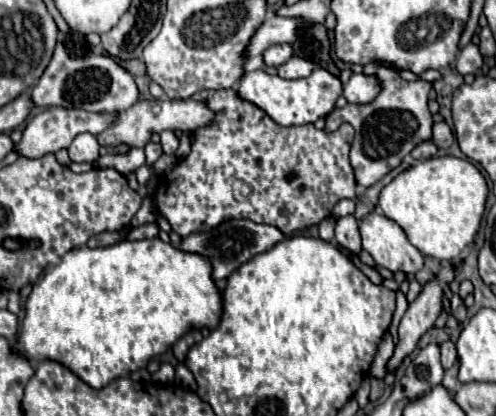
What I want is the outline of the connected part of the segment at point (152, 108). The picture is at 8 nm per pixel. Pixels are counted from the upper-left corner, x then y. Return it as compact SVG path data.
M190 97L190 99L140 99L134 103L130 109L118 113L114 123L98 135L98 143L102 147L118 147L118 145L130 145L130 147L144 147L150 141L152 133L162 133L162 131L196 131L200 127L208 127L214 123L216 113L200 99Z

